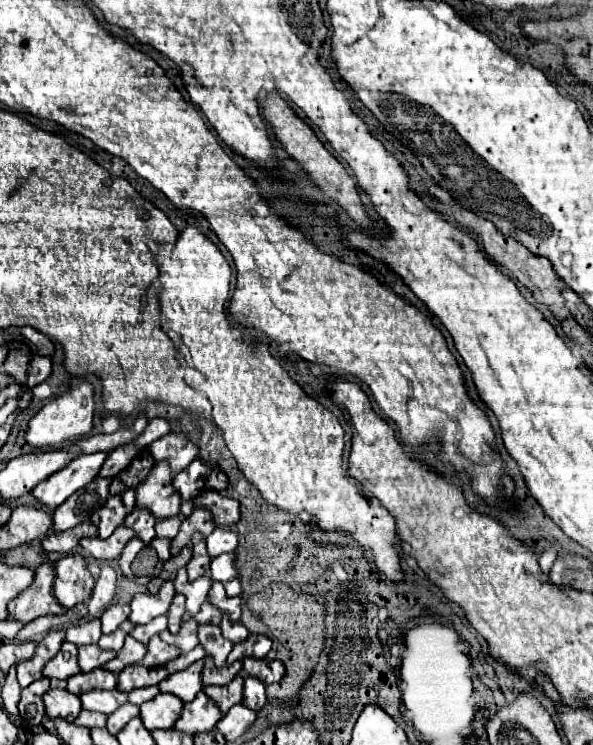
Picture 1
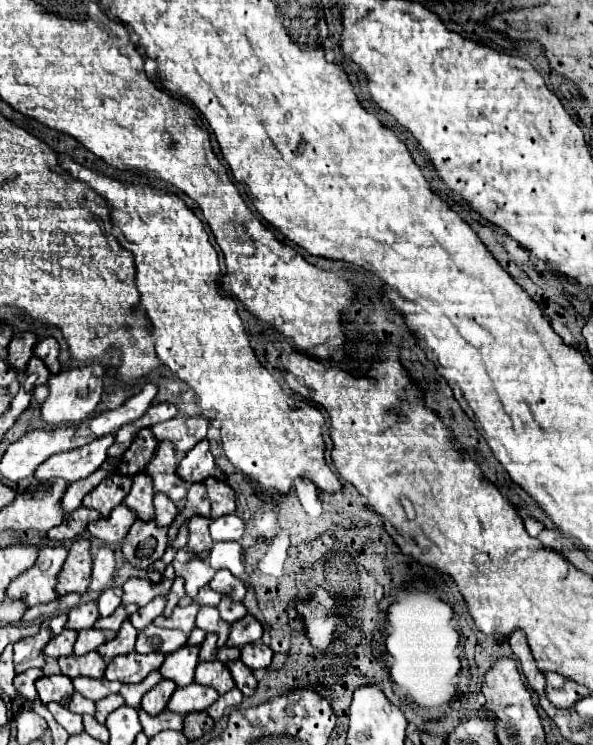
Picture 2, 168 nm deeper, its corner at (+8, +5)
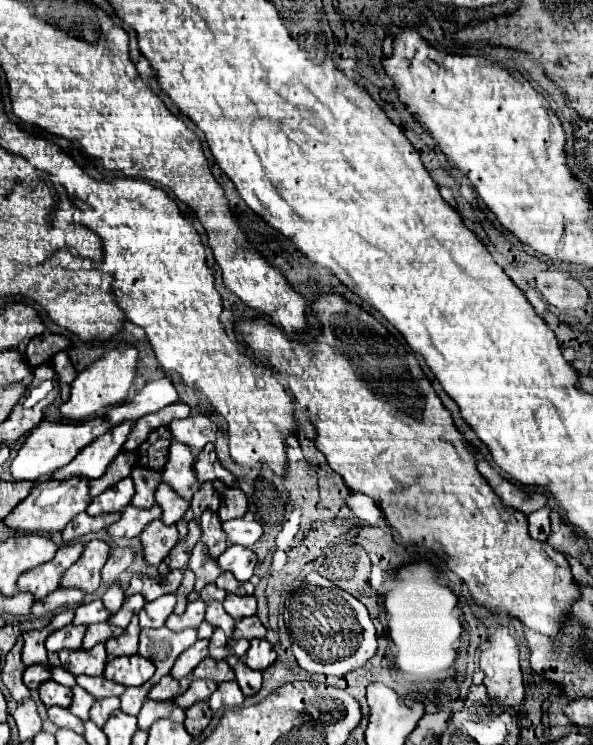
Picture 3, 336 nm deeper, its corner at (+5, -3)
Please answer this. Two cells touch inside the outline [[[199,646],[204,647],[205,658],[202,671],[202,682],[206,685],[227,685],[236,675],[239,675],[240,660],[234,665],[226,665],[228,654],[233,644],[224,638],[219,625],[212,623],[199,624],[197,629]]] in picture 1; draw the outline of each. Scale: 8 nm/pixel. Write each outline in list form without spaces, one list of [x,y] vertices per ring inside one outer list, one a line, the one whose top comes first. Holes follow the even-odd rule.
[[[212,623],[199,624],[197,629],[199,646],[204,647],[205,656],[213,657],[216,667],[225,667],[228,654],[233,644],[224,638],[219,625]]]
[[[205,656],[203,662],[204,668],[201,678],[204,686],[227,685],[233,677],[239,675],[240,669],[243,669],[243,667],[240,667],[240,660],[234,665],[225,665],[225,667],[221,668],[216,667],[211,656]]]

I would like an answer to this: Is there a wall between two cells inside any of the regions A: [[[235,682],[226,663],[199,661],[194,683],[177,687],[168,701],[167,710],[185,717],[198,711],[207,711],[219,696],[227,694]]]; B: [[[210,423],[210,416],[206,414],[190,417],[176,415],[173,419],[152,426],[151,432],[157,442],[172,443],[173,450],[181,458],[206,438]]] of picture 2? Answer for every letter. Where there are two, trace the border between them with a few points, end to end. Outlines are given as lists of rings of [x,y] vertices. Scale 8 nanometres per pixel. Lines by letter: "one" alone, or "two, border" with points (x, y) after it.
A: two, border (194, 682), (211, 687), (219, 695)
B: one

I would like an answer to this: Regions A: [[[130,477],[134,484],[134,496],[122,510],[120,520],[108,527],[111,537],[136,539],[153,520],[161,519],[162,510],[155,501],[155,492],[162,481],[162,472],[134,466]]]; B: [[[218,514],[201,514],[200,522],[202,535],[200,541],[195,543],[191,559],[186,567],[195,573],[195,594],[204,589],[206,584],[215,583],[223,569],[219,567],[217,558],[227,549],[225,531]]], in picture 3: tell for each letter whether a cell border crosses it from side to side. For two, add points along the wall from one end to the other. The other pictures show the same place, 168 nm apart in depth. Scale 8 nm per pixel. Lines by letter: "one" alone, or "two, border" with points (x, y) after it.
A: two, border (129, 503), (139, 508), (150, 507), (156, 503)
B: two, border (200, 541), (207, 546), (208, 553), (216, 559)

